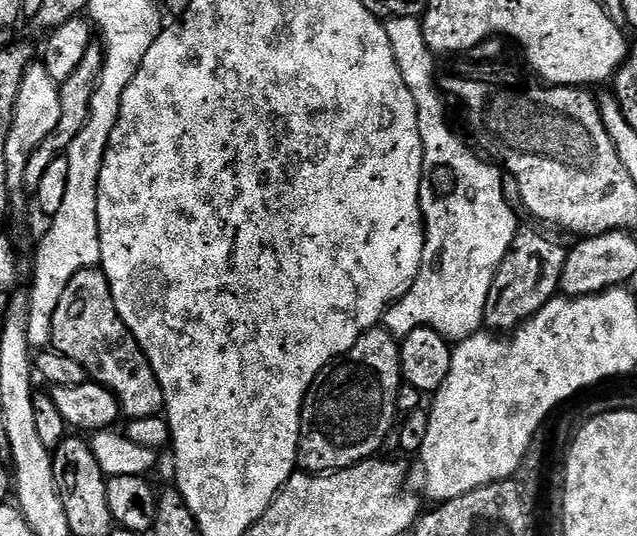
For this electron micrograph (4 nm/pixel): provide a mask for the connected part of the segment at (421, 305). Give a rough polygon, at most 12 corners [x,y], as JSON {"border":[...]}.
{"border":[[421,17],[383,21],[418,114],[422,266],[397,338],[459,342],[514,242],[501,169],[452,133]]}

